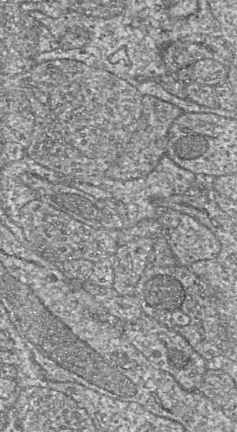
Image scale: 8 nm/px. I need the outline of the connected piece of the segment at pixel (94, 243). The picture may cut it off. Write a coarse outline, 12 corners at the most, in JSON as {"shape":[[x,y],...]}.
{"shape":[[39,199],[20,209],[28,246],[55,263],[110,259],[116,231]]}

